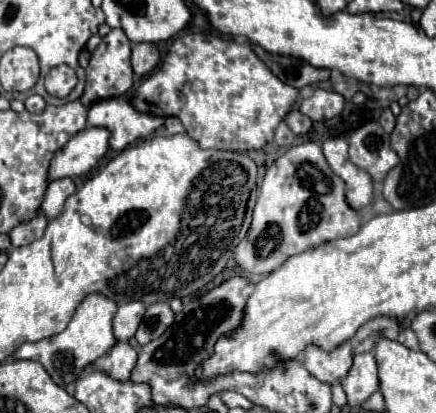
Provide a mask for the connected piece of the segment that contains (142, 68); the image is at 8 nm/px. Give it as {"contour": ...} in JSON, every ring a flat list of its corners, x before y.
{"contour":[[133,44,131,48,131,68,137,76,149,74,159,64,159,50,155,44]]}

